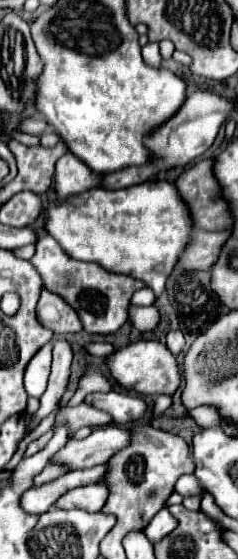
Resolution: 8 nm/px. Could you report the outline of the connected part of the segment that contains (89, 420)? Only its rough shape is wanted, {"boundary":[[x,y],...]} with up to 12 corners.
{"boundary":[[88,404],[60,410],[56,424],[72,436],[84,426],[104,426],[112,418]]}

